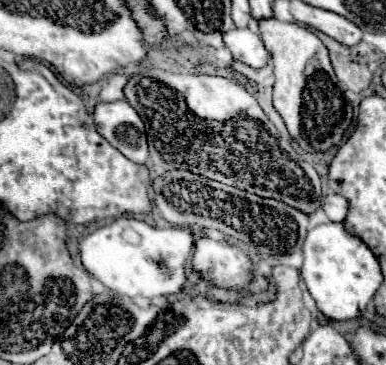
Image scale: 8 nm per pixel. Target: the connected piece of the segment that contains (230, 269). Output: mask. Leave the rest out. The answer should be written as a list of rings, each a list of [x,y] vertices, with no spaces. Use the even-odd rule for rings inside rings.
[[[209,237],[197,241],[193,269],[205,273],[217,285],[239,289],[253,277],[253,263],[239,247],[229,247]]]

